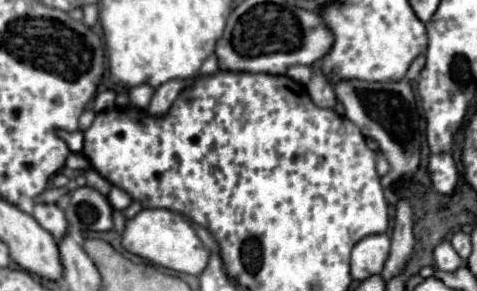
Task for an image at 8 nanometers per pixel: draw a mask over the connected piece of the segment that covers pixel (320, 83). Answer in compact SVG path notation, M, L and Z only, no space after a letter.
M319 62L313 66L313 76L311 76L309 84L307 84L307 92L309 92L311 100L317 106L321 106L321 108L335 108L335 92L333 92L333 86L323 76Z

